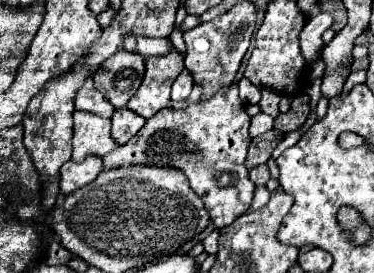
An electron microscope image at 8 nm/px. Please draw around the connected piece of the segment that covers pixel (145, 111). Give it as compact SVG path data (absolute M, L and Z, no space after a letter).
M176 48L170 50L166 56L146 58L144 80L126 106L144 118L154 116L158 110L170 104L170 88L182 68L184 54Z

